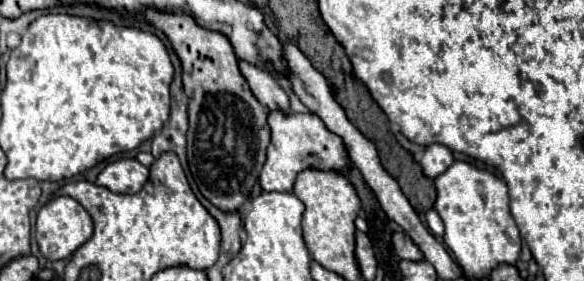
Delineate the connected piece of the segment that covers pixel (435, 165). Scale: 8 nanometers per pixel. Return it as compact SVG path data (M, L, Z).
M429 145L425 147L423 159L421 159L421 167L423 167L423 175L429 179L435 179L437 175L441 175L449 165L453 165L453 155L445 145Z

